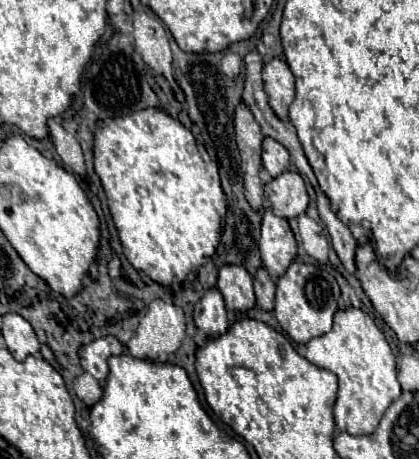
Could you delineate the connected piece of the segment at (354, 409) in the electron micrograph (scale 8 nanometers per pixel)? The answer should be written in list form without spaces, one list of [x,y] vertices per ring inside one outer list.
[[[360,308],[336,310],[332,330],[312,338],[306,344],[306,358],[338,376],[338,398],[334,404],[336,428],[352,436],[370,434],[378,428],[386,408],[400,396],[400,384],[396,380],[396,358],[376,328],[372,318]]]

